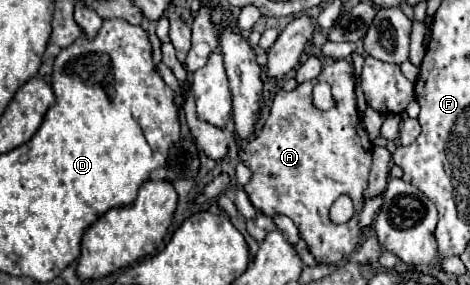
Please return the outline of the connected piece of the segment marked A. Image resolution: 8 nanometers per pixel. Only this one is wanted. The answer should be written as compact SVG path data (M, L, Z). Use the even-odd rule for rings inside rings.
M337 59L317 79L297 85L293 91L281 89L273 99L261 133L241 151L241 161L253 173L243 189L259 211L255 219L247 221L249 235L261 243L269 231L277 229L275 217L287 215L319 263L341 263L361 241L357 219L365 205L363 191L371 169L371 151L373 145L357 111L357 81L349 61ZM321 81L331 85L335 101L327 111L317 109L311 101L313 87ZM339 195L349 195L355 207L355 215L345 225L335 225L329 219L329 207Z

